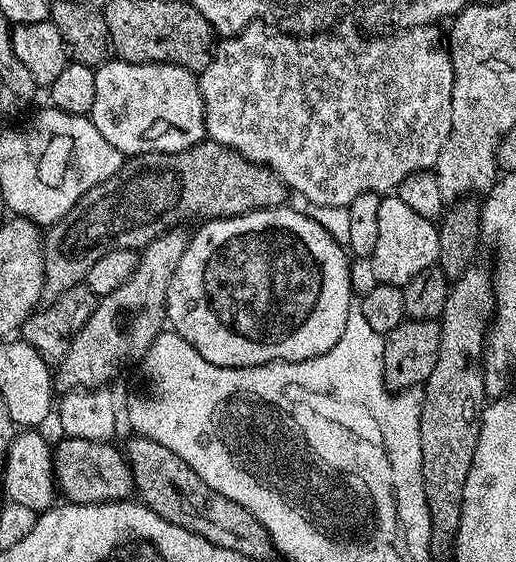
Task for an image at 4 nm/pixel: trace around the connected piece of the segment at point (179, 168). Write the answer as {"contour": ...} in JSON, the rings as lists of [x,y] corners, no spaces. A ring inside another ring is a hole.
{"contour":[[[202,141],[179,153],[148,151],[126,158],[115,174],[83,193],[81,200],[58,223],[44,232],[44,294],[56,297],[67,289],[78,286],[91,265],[95,265],[95,261],[99,261],[99,257],[109,251],[117,251],[120,247],[143,248],[164,231],[188,224],[188,219],[230,219],[236,215],[246,215],[249,211],[266,211],[272,207],[280,207],[286,202],[285,195],[287,196],[285,182],[272,169],[212,141]]]}

